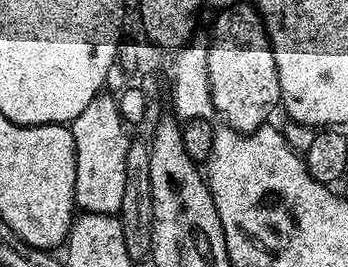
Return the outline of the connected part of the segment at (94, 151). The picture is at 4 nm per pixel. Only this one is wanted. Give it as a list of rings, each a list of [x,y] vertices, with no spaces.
[[[108,92],[96,95],[70,124],[76,153],[74,196],[77,207],[86,214],[119,215],[126,188],[126,152],[130,145],[129,127],[120,116],[120,104]]]

